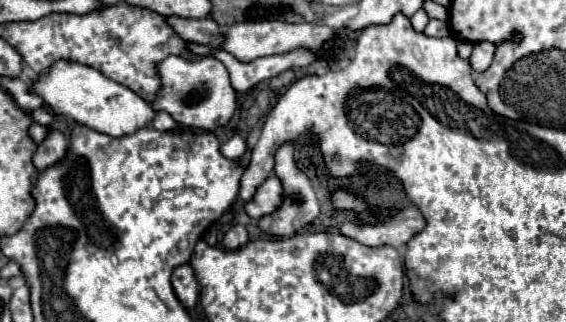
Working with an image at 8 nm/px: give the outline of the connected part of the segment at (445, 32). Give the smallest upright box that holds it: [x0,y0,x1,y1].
[425,20,451,38]

